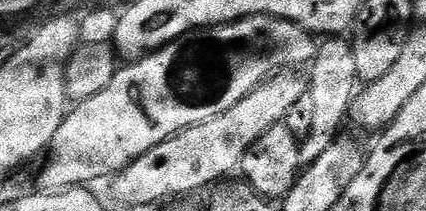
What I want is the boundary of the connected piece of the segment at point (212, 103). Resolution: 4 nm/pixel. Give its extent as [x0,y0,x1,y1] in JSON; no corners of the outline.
[38,16,316,192]

